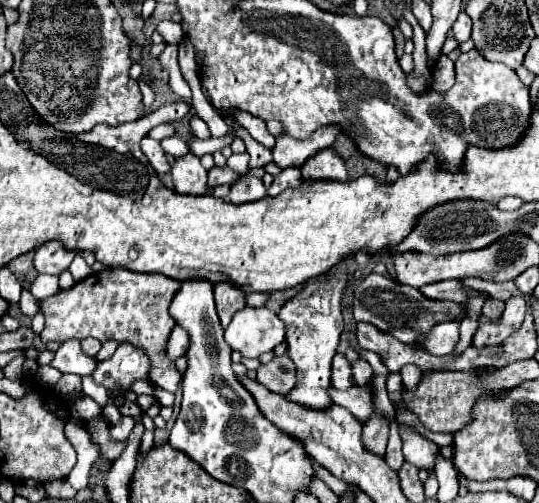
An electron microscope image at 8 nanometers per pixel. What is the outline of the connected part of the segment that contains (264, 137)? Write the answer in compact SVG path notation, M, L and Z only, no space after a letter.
M228 111L228 113L232 113L232 115L236 117L236 121L238 121L244 129L248 129L248 133L250 133L258 143L262 143L262 145L268 147L268 149L274 147L276 137L272 137L272 135L266 131L264 121L260 121L258 117L250 117L250 115L244 113L244 111Z

